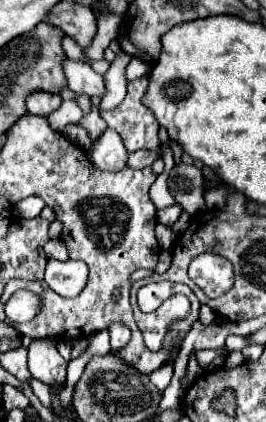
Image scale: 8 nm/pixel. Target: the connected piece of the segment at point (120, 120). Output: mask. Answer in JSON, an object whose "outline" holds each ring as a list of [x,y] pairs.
{"outline":[[[148,75],[130,81],[124,101],[114,109],[104,111],[104,121],[110,129],[120,133],[130,153],[136,149],[156,151],[160,147],[158,121],[154,119],[154,113],[142,103],[142,97],[146,95],[146,85]]]}

